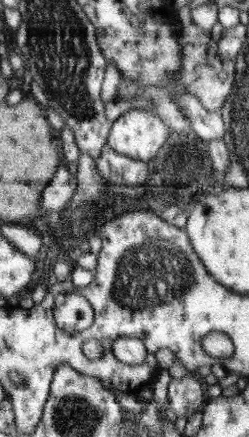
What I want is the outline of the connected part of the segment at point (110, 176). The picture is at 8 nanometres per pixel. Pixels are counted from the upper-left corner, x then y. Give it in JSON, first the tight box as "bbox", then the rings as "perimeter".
{"bbox":[96,146,150,187],"perimeter":[[[109,146],[96,162],[100,175],[113,184],[134,187],[144,184],[150,174],[150,166],[146,162],[119,154]]]}

